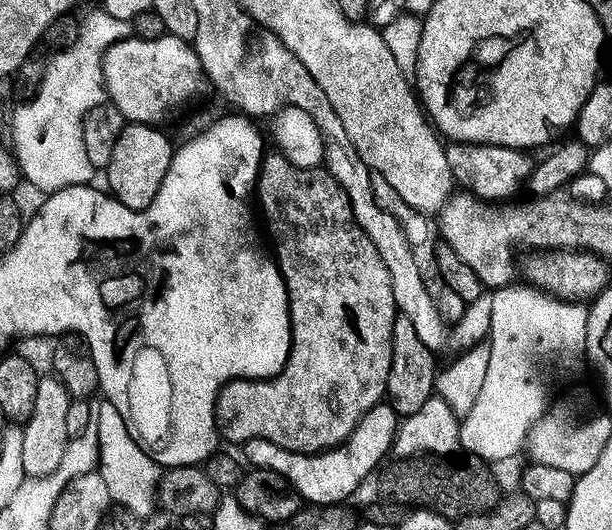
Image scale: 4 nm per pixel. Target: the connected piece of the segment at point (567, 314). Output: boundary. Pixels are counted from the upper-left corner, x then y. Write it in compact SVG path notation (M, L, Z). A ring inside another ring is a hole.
M512 284L494 291L484 290L481 296L464 307L461 320L454 323L448 333L448 347L455 349L455 352L464 352L486 340L490 346L489 365L482 389L470 412L460 421L459 445L464 451L491 462L507 460L522 453L529 431L550 403L549 390L555 382L555 376L569 377L586 357L588 309L582 303L554 298L536 291L534 287L523 288L519 285Z

